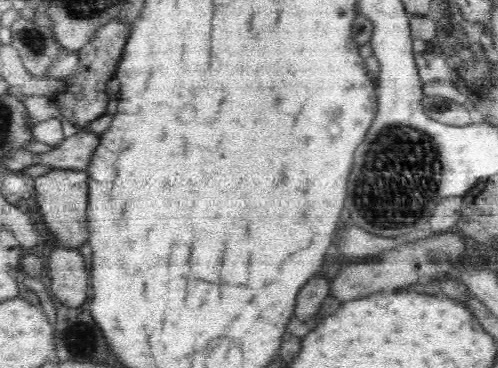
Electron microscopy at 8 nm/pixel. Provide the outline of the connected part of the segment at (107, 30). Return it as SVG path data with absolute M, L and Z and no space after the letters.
M119 18L112 19L110 23L100 27L91 41L78 50L80 66L76 76L68 81L62 80L66 84L67 91L66 94L58 95L58 98L53 99L54 104L64 119L70 121L79 130L84 130L84 127L90 125L90 121L106 114L109 101L106 83L115 77L115 71L131 31L132 25L122 25L119 23Z

